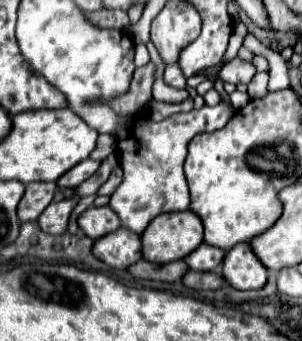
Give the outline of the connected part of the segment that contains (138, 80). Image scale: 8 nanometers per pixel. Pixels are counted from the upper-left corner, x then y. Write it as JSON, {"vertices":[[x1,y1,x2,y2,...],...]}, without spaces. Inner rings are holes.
{"vertices":[[146,64,144,68,136,68,130,90,112,102,112,108,116,110,116,114,130,116,136,110,144,108,146,102,152,98,152,82,154,82,154,66,152,64]]}

